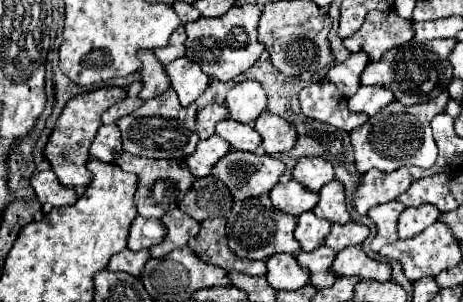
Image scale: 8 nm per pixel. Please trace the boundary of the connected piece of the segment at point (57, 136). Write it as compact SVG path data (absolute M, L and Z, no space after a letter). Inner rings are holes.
M103 87L103 89L81 93L81 95L75 95L73 99L69 99L69 103L61 111L61 115L59 115L51 135L49 135L49 141L45 145L45 157L51 163L61 185L89 185L91 173L87 171L85 163L89 159L91 139L95 137L95 133L101 125L101 113L105 109L109 109L113 103L121 101L123 97L125 97L125 89Z

